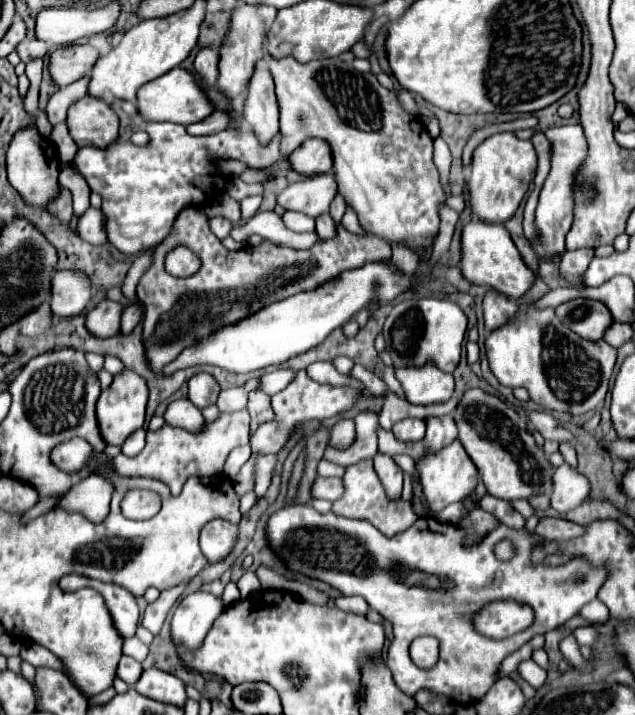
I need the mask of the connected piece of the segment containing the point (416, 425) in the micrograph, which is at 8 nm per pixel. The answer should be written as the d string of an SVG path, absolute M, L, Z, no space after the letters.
M405 418L393 426L393 434L399 442L419 442L425 436L425 420Z

